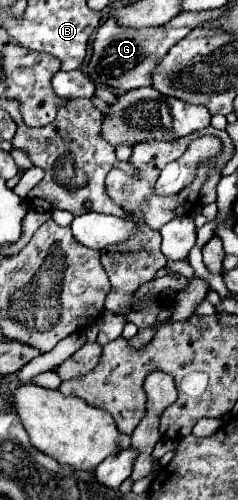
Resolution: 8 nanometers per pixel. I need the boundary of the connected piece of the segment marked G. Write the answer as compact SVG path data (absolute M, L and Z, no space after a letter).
M107 19L97 31L93 39L93 55L87 65L87 73L91 81L97 85L113 87L117 93L127 93L131 89L147 87L151 83L153 67L167 55L167 51L179 43L189 29L129 29L117 25L113 19Z

